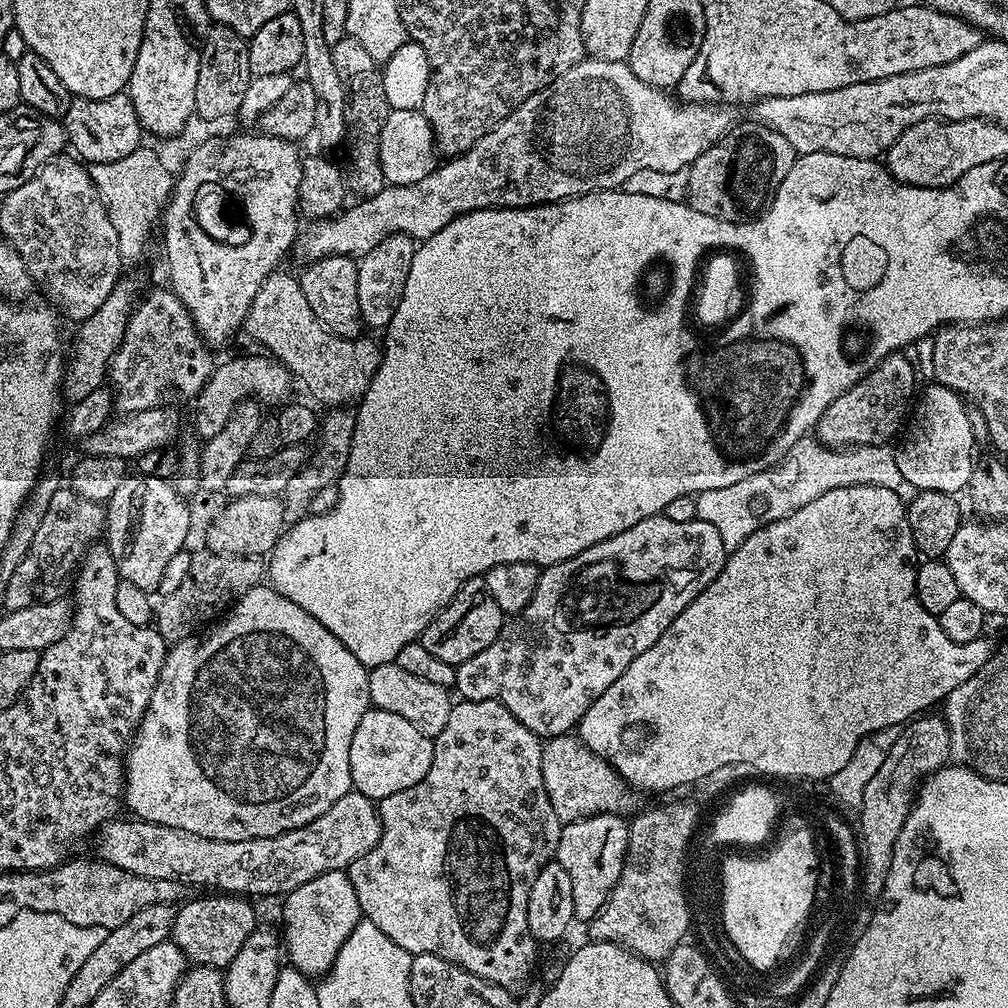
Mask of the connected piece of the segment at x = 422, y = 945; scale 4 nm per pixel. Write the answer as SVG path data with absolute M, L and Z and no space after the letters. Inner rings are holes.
M464 698L453 703L450 718L446 722L442 734L434 738L432 745L432 761L430 770L422 782L410 786L410 790L398 790L398 794L390 794L390 798L382 798L378 802L380 814L380 841L366 854L349 864L346 871L350 878L350 886L354 886L354 894L358 894L358 906L363 919L374 922L390 942L398 942L402 950L411 952L413 956L421 956L427 952L440 953L450 962L465 968L483 980L502 986L507 992L519 993L519 988L532 976L536 968L536 948L538 941L530 934L530 926L526 922L526 906L530 898L530 886L534 878L555 857L561 822L558 814L554 814L554 806L546 794L546 786L542 782L542 750L541 737L534 735L501 700L487 698Z

